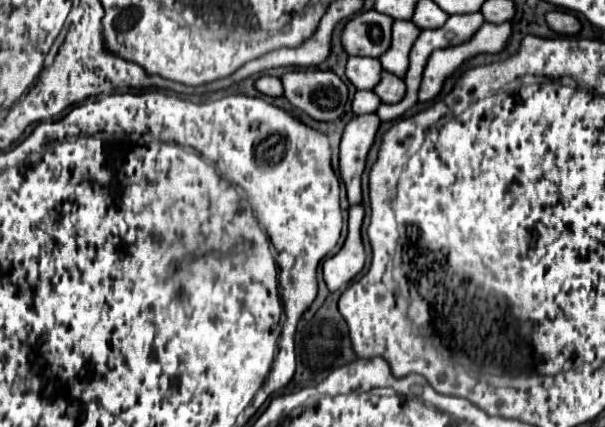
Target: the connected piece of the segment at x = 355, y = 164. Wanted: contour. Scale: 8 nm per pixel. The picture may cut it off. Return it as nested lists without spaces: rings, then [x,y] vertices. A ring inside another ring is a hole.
[[[369,113],[353,115],[343,129],[343,137],[339,143],[339,171],[347,189],[349,205],[361,203],[361,173],[377,127],[379,117],[375,113]]]

